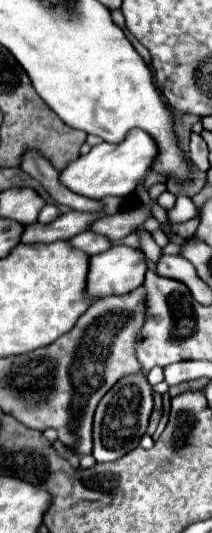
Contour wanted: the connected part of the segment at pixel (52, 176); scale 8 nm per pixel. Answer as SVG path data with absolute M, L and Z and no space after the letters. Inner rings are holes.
M25 150L23 158L21 158L21 170L25 174L29 174L31 178L39 180L41 186L51 194L51 198L57 204L69 206L69 208L79 210L79 212L101 210L101 202L85 198L85 196L79 196L79 194L67 190L59 182L59 170L55 170L55 166L51 166L51 162L39 150Z

